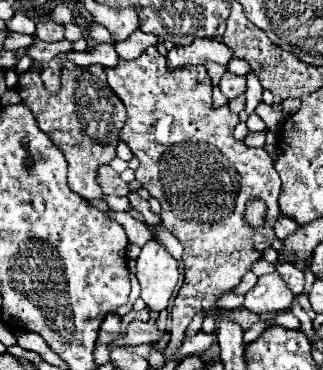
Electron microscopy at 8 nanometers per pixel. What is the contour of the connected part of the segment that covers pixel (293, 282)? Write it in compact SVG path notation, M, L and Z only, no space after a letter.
M278 264L276 272L282 276L282 280L288 284L288 288L298 296L304 288L304 274L294 264Z

